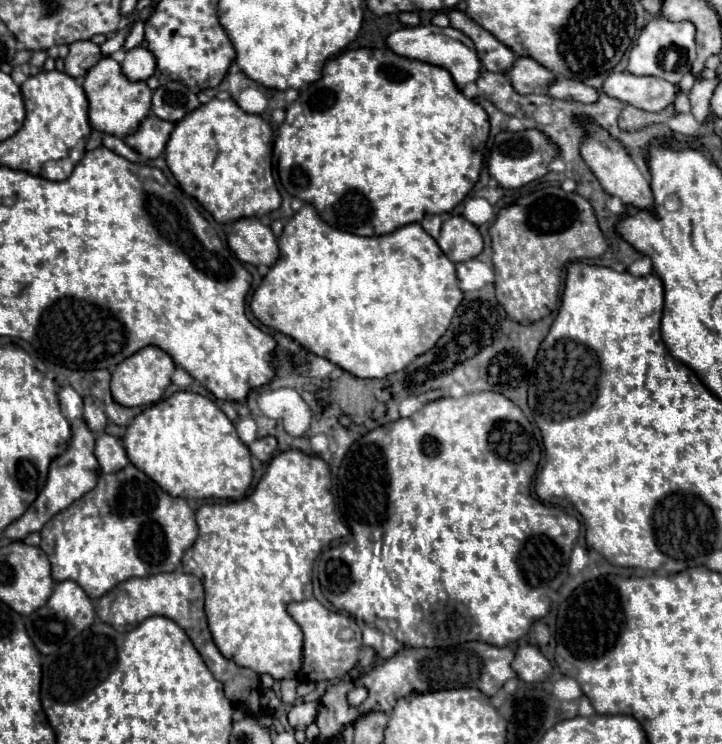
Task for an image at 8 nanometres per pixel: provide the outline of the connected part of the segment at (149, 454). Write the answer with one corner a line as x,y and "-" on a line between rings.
176,392
170,398
146,408
138,414
128,426
122,444
130,462
150,476
164,492
180,498
222,498
222,500
240,500
252,484
252,462
248,446
238,438
234,424
226,414
210,400
194,392

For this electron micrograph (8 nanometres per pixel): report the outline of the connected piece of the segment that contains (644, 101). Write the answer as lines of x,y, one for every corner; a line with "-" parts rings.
612,72
604,84
604,94
642,110
658,112
674,102
676,86
654,76
632,76
630,72

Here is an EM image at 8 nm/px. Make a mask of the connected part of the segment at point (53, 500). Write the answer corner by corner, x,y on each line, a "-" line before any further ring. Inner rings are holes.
82,418
72,420
72,440
70,446
66,448
64,454
60,454
58,458
52,460
50,464
50,472
48,472
48,482
42,488
42,492
38,494
38,498
32,502
32,508
28,512
24,512
24,516
20,516
18,520
14,520
8,528
6,528
6,536
10,540
24,540
30,532
40,532
42,526
60,510
68,508
74,500
78,500
80,496
84,496
86,492
90,492
100,476
100,464
94,456
94,442
96,436
94,432
86,426
86,422

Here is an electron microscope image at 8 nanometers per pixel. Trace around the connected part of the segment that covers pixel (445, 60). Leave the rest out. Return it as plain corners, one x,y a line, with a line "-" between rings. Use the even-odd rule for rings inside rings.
434,24
428,26
406,26
400,28
396,32
392,32
388,36
388,46
398,54
398,56
408,56
412,60
424,60
428,64
436,64
444,70
448,70
454,78
454,84
462,90
466,84
476,82
482,74
482,64
476,52
474,42
460,30
448,26
448,28
440,28

